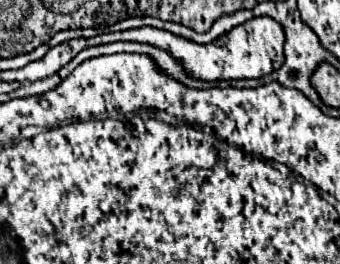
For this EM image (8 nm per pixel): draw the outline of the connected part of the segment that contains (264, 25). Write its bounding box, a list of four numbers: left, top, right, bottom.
[86,17,284,81]

